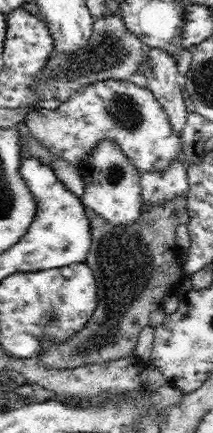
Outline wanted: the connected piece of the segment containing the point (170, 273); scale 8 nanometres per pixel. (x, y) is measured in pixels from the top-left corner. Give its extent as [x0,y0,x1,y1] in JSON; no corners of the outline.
[40,194,189,369]

